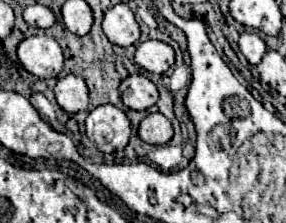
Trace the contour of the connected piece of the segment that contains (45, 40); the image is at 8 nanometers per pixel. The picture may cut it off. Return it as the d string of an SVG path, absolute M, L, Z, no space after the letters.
M35 34L17 46L19 62L37 78L55 78L63 70L63 50L55 38Z

